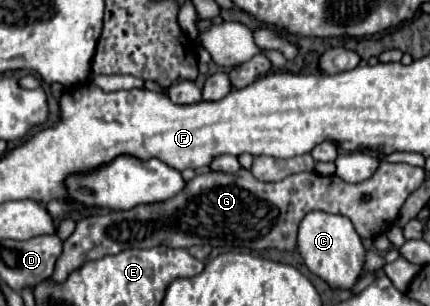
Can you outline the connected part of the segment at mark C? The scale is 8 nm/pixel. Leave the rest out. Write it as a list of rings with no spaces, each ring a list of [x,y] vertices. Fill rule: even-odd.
[[[321,210],[309,212],[299,224],[297,250],[305,260],[305,266],[313,274],[323,278],[331,288],[351,288],[359,280],[363,260],[365,260],[365,248],[353,224],[349,224],[349,218],[345,216],[329,214]]]

